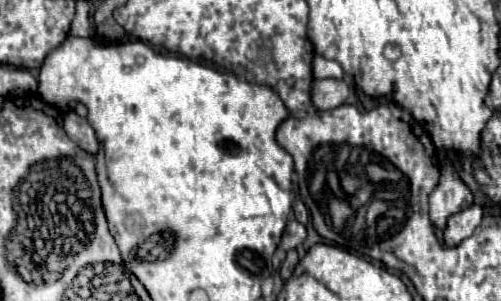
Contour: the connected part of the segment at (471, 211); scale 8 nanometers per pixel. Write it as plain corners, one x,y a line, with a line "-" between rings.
471,205
469,209
451,215
445,225
445,243
459,245
465,237
469,237
475,231
475,227
481,223
481,213
483,211
479,205

